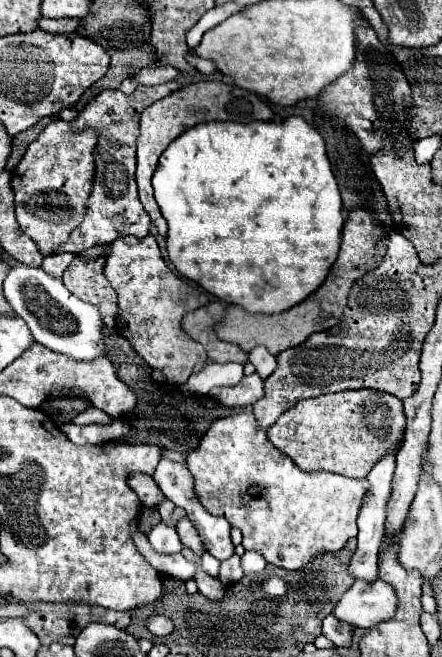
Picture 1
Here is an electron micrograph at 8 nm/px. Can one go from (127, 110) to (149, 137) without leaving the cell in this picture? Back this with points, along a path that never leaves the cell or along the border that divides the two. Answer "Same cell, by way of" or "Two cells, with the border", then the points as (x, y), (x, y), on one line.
Two cells, with the border (150, 217), (139, 199), (136, 182), (136, 146), (140, 133), (140, 118), (147, 107), (178, 91), (180, 87)

